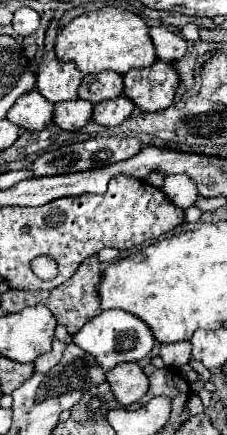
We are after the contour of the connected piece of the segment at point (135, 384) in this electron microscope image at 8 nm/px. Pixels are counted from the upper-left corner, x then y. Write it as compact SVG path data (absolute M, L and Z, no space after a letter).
M136 362L114 366L112 370L106 372L106 380L120 406L138 402L148 390L148 378Z

